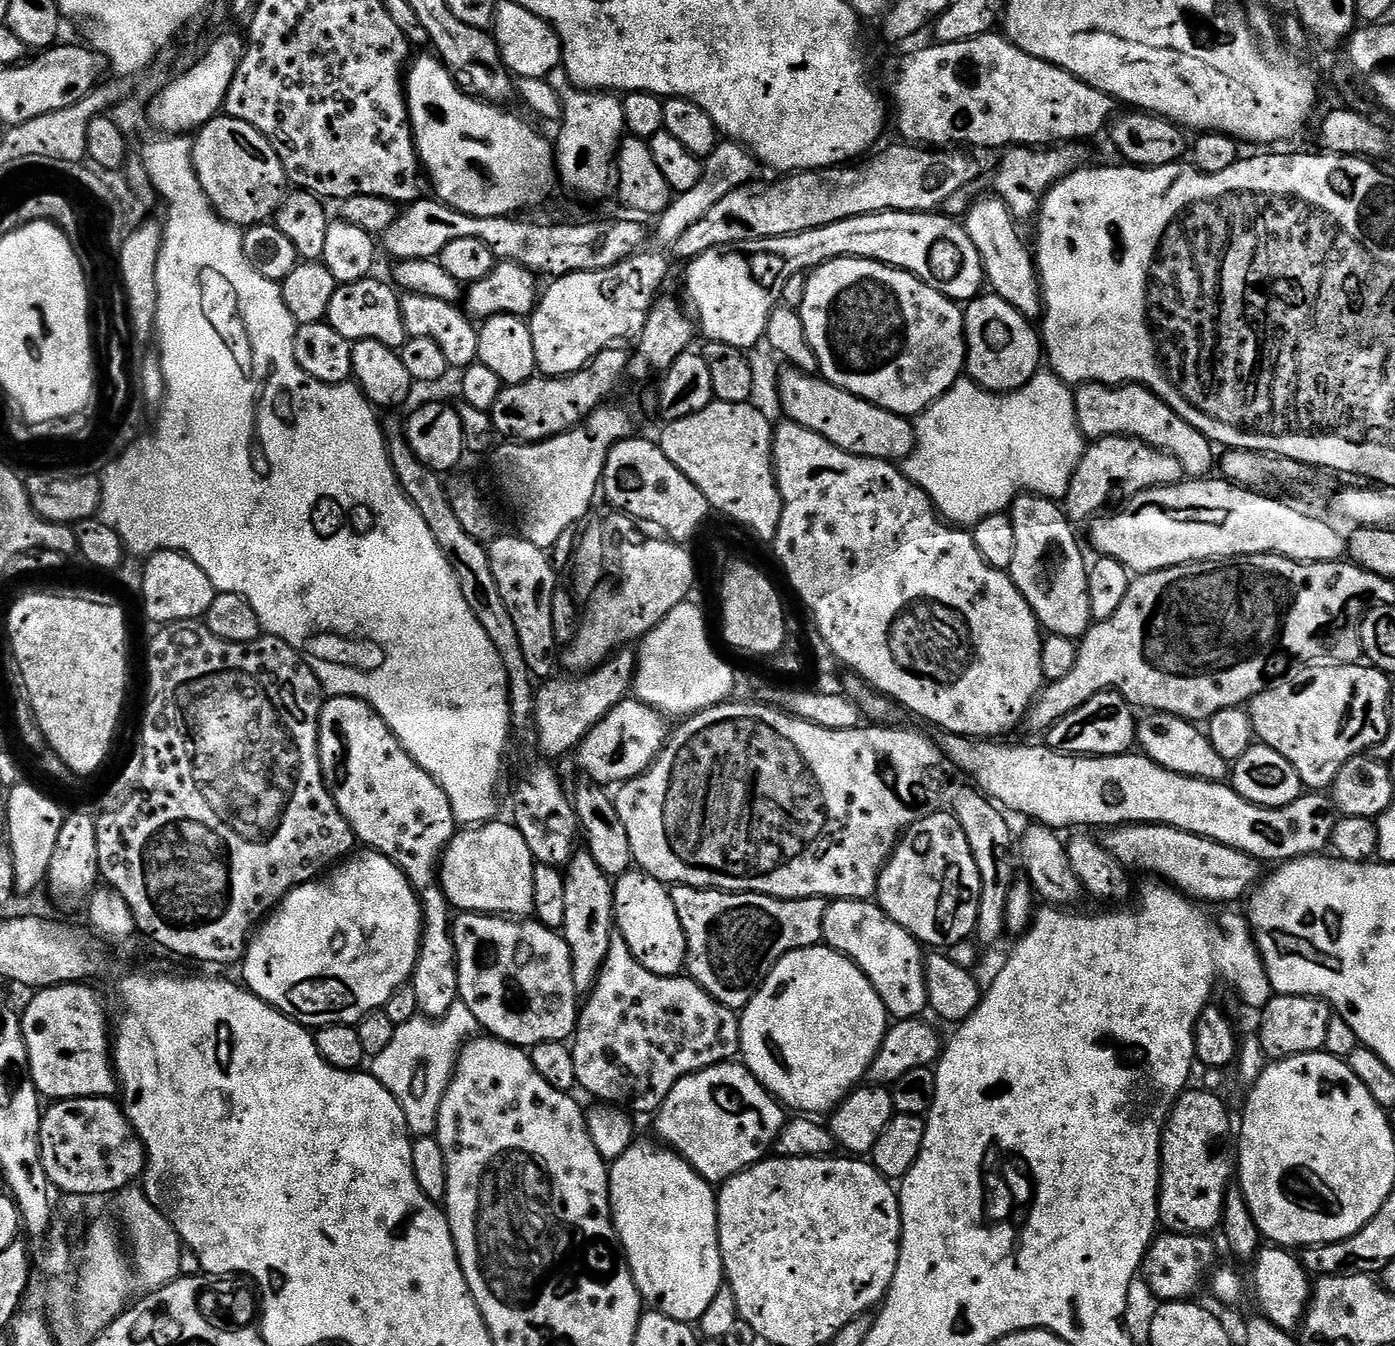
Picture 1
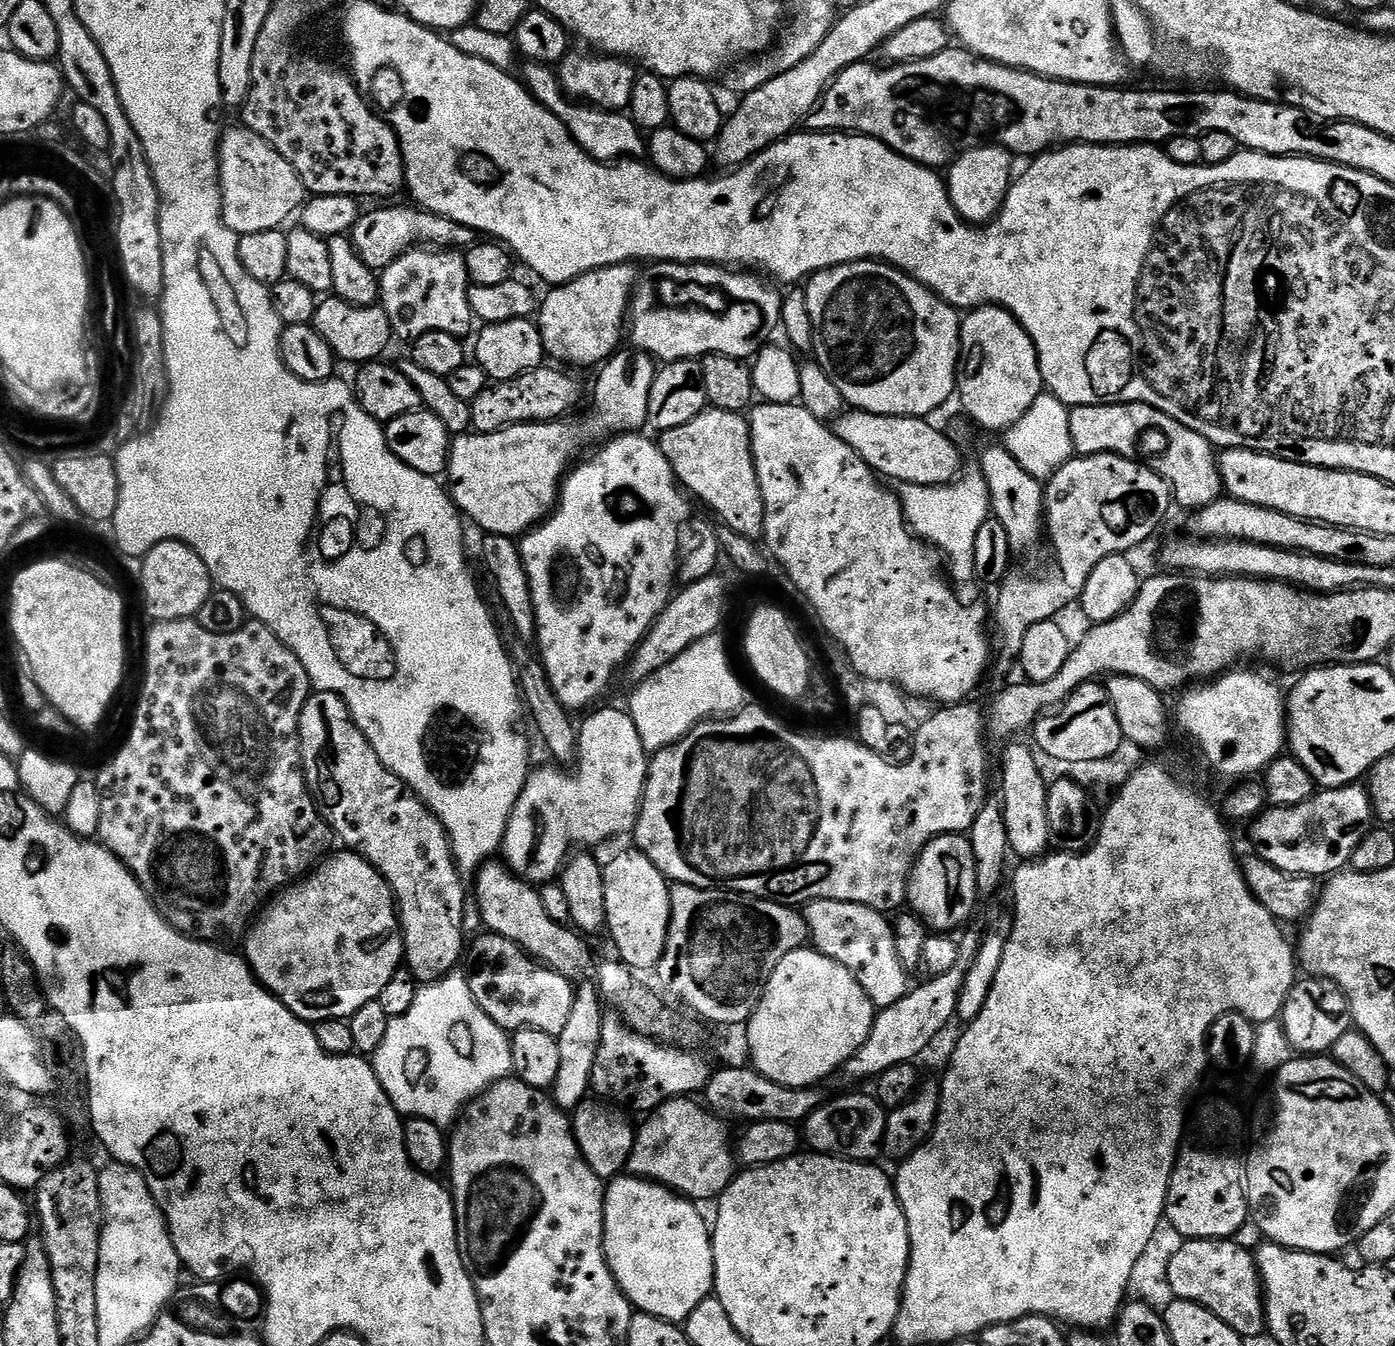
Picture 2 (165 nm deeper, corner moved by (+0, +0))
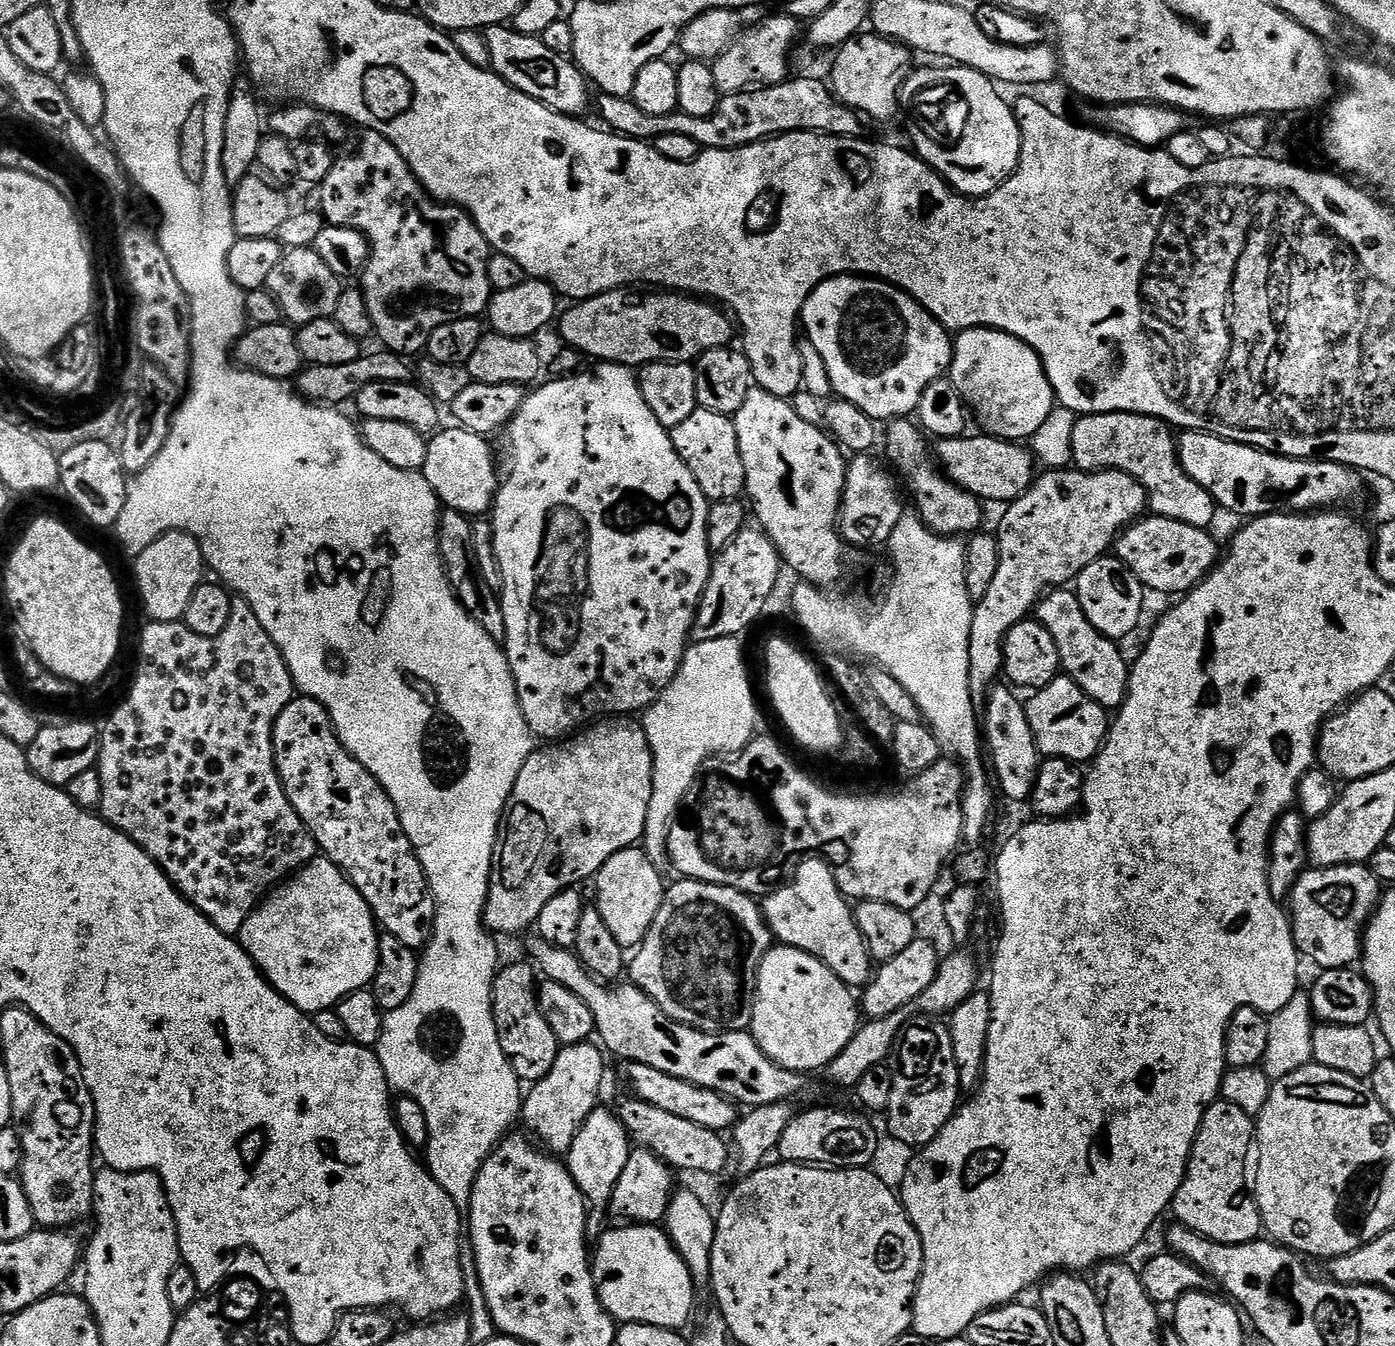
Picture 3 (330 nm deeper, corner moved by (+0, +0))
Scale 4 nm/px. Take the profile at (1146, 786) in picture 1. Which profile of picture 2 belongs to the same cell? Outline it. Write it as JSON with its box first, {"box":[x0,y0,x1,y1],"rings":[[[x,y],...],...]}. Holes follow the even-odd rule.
{"box":[1248,783,1374,877],"rings":[[[1363,783],[1345,788],[1325,788],[1310,799],[1289,808],[1269,807],[1251,821],[1248,836],[1255,855],[1292,876],[1331,877],[1352,863],[1352,855],[1374,827],[1372,803]]]}

